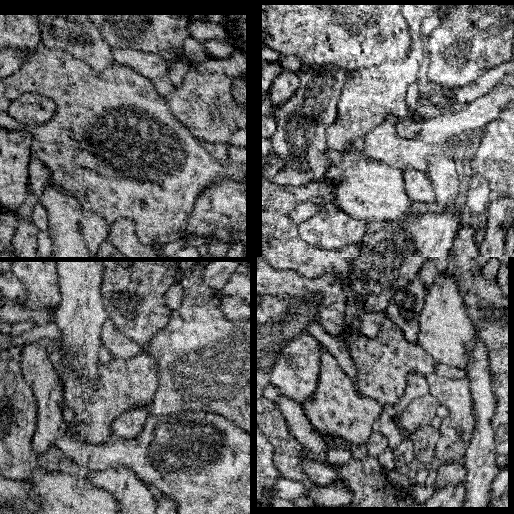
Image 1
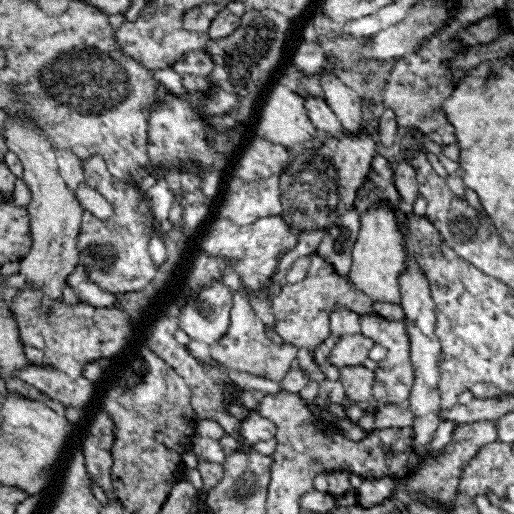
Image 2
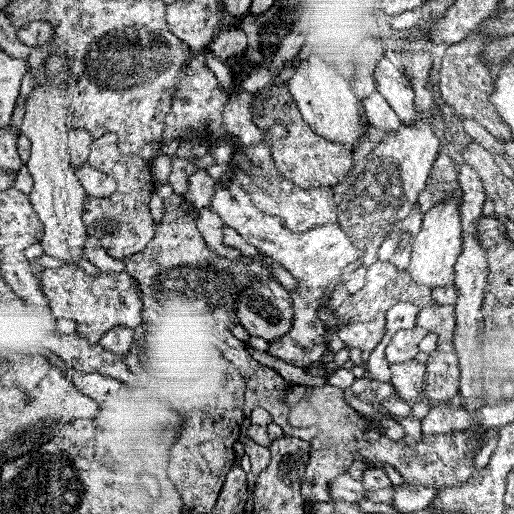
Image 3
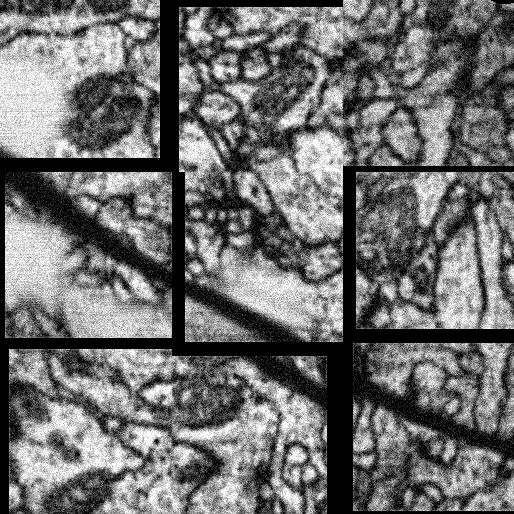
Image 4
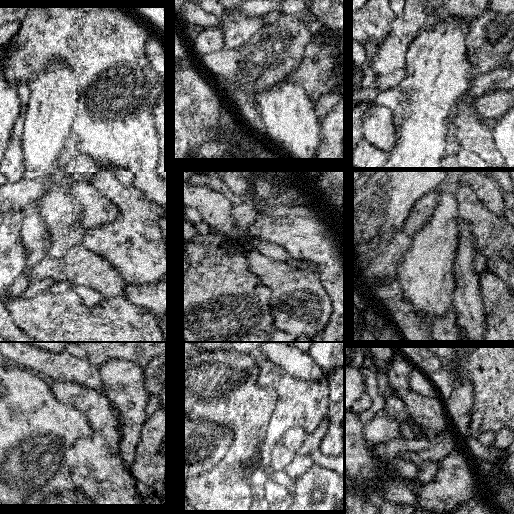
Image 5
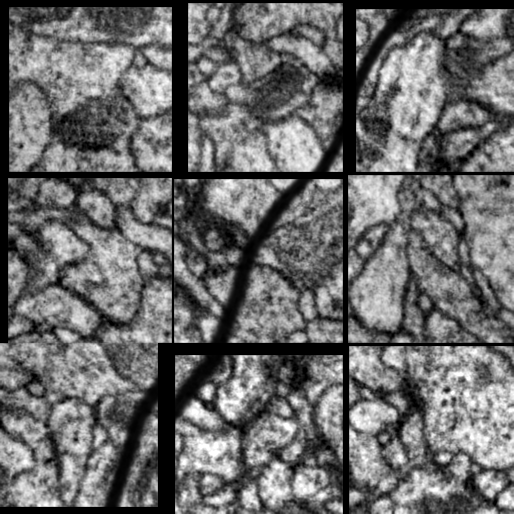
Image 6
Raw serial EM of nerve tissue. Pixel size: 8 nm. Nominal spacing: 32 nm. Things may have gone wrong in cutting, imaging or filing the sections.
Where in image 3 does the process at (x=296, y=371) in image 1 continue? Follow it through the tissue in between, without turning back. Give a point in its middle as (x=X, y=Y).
(x=265, y=312)

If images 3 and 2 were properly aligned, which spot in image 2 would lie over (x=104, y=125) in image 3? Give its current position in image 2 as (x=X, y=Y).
(x=89, y=147)

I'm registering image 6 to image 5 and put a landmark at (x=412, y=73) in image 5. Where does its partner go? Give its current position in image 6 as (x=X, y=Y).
(x=384, y=99)

